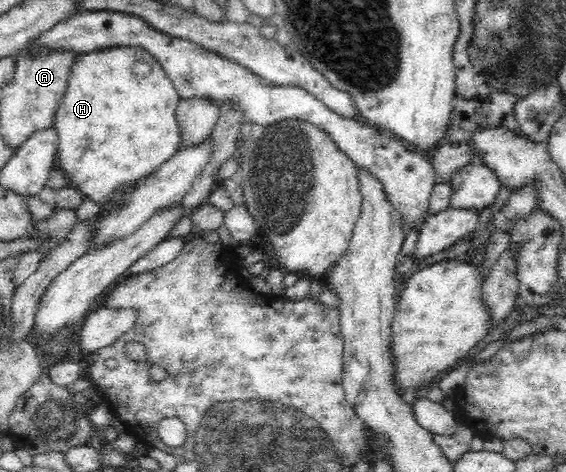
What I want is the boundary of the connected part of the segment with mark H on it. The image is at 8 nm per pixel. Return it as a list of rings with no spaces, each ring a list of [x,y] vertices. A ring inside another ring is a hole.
[[[138,46],[85,52],[72,66],[60,106],[54,118],[58,134],[56,158],[71,185],[84,194],[84,198],[97,204],[111,202],[120,190],[137,187],[145,177],[155,172],[179,149],[182,132],[176,119],[180,100],[170,78],[157,59]]]

